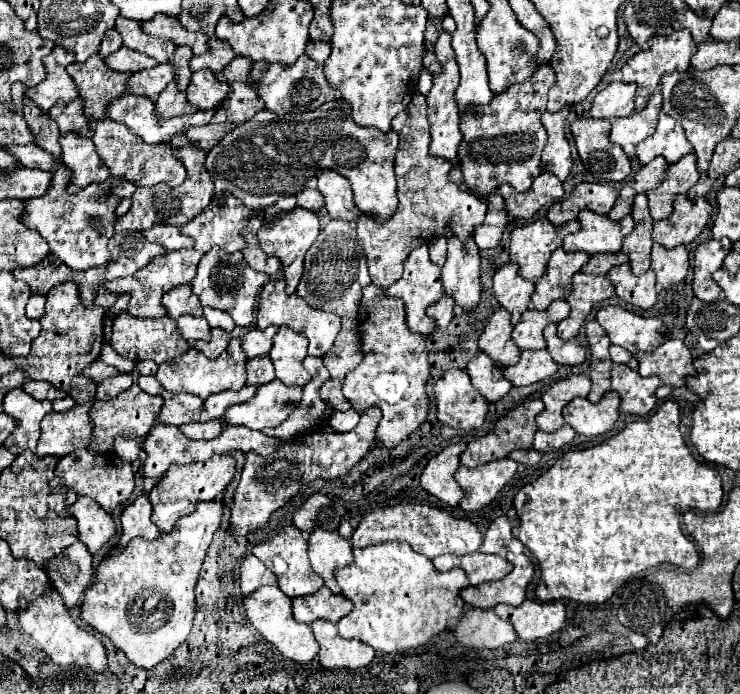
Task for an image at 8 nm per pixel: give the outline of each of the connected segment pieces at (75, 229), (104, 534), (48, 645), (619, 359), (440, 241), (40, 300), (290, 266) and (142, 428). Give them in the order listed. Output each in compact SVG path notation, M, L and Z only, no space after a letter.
M57 168L55 170L55 176L51 180L51 188L45 196L37 198L37 200L27 200L25 202L25 216L23 216L23 224L27 228L35 228L41 232L41 236L47 240L51 252L63 260L69 268L73 270L89 270L89 268L95 268L95 266L107 266L109 264L109 248L107 248L107 242L109 238L113 236L115 232L115 220L117 220L117 214L115 214L115 208L121 200L125 198L131 198L133 192L135 192L135 184L125 180L125 178L115 178L111 176L109 180L101 182L101 184L89 184L85 186L81 192L75 192L71 194L67 190L69 186L69 168Z
M79 496L69 512L79 522L79 540L87 546L91 554L95 554L105 542L115 536L113 518L91 498Z
M51 586L47 588L41 596L37 596L37 600L21 600L19 610L19 624L21 628L31 634L37 644L41 646L41 650L55 662L55 664L75 664L75 666L89 666L97 672L105 670L107 666L107 654L105 654L105 646L85 628L77 626L67 608L65 602L61 598L61 594Z
M611 346L611 360L617 364L625 364L629 368L637 368L637 358L621 346Z
M437 236L429 242L429 254L431 254L431 260L437 264L437 266L443 266L445 264L445 256L447 256L447 240L443 236Z
M32 294L26 305L26 315L30 319L39 320L45 314L45 296Z
M295 208L291 212L285 212L281 214L279 218L275 218L271 224L265 222L265 226L261 226L259 230L259 244L263 248L263 252L267 252L269 256L277 256L283 264L283 274L285 274L285 292L293 294L299 280L301 280L301 274L303 274L303 258L305 258L305 252L309 250L309 246L315 242L317 234L319 234L319 218L317 214L305 210L305 208Z
M131 386L129 390L121 392L117 398L113 400L107 400L107 402L95 402L95 406L91 408L91 418L93 418L93 424L95 424L95 430L93 430L93 440L89 442L89 450L95 450L95 452L109 452L113 450L113 440L115 436L145 436L155 418L159 416L159 410L163 406L163 398L161 396L151 396L151 394L145 394L139 386Z

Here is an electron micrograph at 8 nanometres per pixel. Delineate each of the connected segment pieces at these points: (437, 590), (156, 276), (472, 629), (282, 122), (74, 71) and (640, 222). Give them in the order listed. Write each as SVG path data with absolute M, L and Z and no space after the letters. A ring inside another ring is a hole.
M385 542L367 548L355 548L353 556L355 560L351 566L339 568L335 572L341 594L353 602L353 610L337 622L339 634L343 638L361 640L373 646L377 652L401 652L429 642L449 626L451 618L459 618L463 614L463 600L459 592L469 586L469 580L461 568L437 572L429 558L413 552L405 542Z
M197 250L167 252L167 256L155 258L151 264L141 268L137 274L129 276L129 278L119 278L119 280L105 282L103 286L109 292L115 292L115 294L129 294L131 296L129 312L133 316L139 316L139 318L161 318L161 316L167 316L163 304L161 304L161 296L167 290L171 290L173 286L181 284L181 282L191 282L195 278L195 274L197 274L197 264L199 264L201 256L203 256L203 252L197 252Z
M471 608L465 612L455 628L455 636L463 646L469 648L501 648L517 640L513 624L501 620L493 610Z
M327 102L313 112L277 116L269 110L259 110L251 120L233 128L207 154L207 170L215 180L215 192L229 190L249 208L265 208L281 196L295 196L305 182L319 170L331 168L349 178L357 208L377 218L389 220L397 210L393 158L397 152L397 134L383 134L377 128L357 126L351 118L347 102Z
M93 54L89 60L81 62L81 64L71 64L67 66L69 76L75 80L77 90L79 90L79 98L85 102L85 116L93 118L93 120L103 120L105 118L105 110L109 106L109 102L117 96L127 94L127 80L133 76L133 72L113 72L99 54Z
M645 194L635 196L631 216L635 220L635 230L625 238L621 252L625 252L629 256L629 264L633 268L633 274L641 276L651 266L651 246L653 246L653 238L651 238L653 218L649 214Z

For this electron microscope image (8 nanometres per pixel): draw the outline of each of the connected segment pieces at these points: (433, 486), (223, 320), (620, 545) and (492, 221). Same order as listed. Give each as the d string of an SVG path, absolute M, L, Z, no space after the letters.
M465 442L451 444L443 448L435 458L431 458L421 474L421 486L441 502L449 506L457 506L463 498L461 486L455 482L455 472L461 466L459 456L465 450Z
M205 308L205 310L203 310L203 316L207 318L207 322L209 322L211 328L223 328L223 330L233 330L233 328L235 328L231 316L227 316L227 314L221 312L221 310Z
M663 402L655 414L631 422L617 436L587 450L563 454L543 476L527 484L515 496L515 510L521 520L517 538L535 556L541 582L535 590L543 602L573 600L583 604L601 604L633 574L659 564L673 564L681 570L693 570L699 564L695 544L681 532L681 516L689 510L715 512L723 500L721 476L715 466L697 462L681 432L679 404Z
M491 194L485 222L481 226L477 226L477 230L475 230L477 248L495 248L495 246L499 246L507 222L509 222L509 218L507 218L501 196Z

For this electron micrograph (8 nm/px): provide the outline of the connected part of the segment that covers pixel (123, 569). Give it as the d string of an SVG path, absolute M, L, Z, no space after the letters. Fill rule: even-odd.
M221 500L201 502L193 514L177 520L171 534L153 542L137 538L129 542L127 550L109 554L97 566L95 580L79 602L81 620L107 636L131 664L153 668L163 662L193 628L195 584L221 514Z

